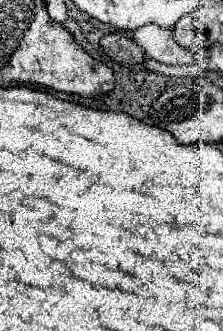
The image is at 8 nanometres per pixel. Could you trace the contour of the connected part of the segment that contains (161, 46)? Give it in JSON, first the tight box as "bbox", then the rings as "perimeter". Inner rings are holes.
{"bbox":[121,24,195,64],"perimeter":[[[147,24],[133,32],[121,30],[121,34],[125,34],[137,46],[141,46],[147,58],[153,58],[161,64],[193,64],[195,62],[195,54],[191,50],[177,46],[173,40],[173,32],[159,28],[157,24]]]}

